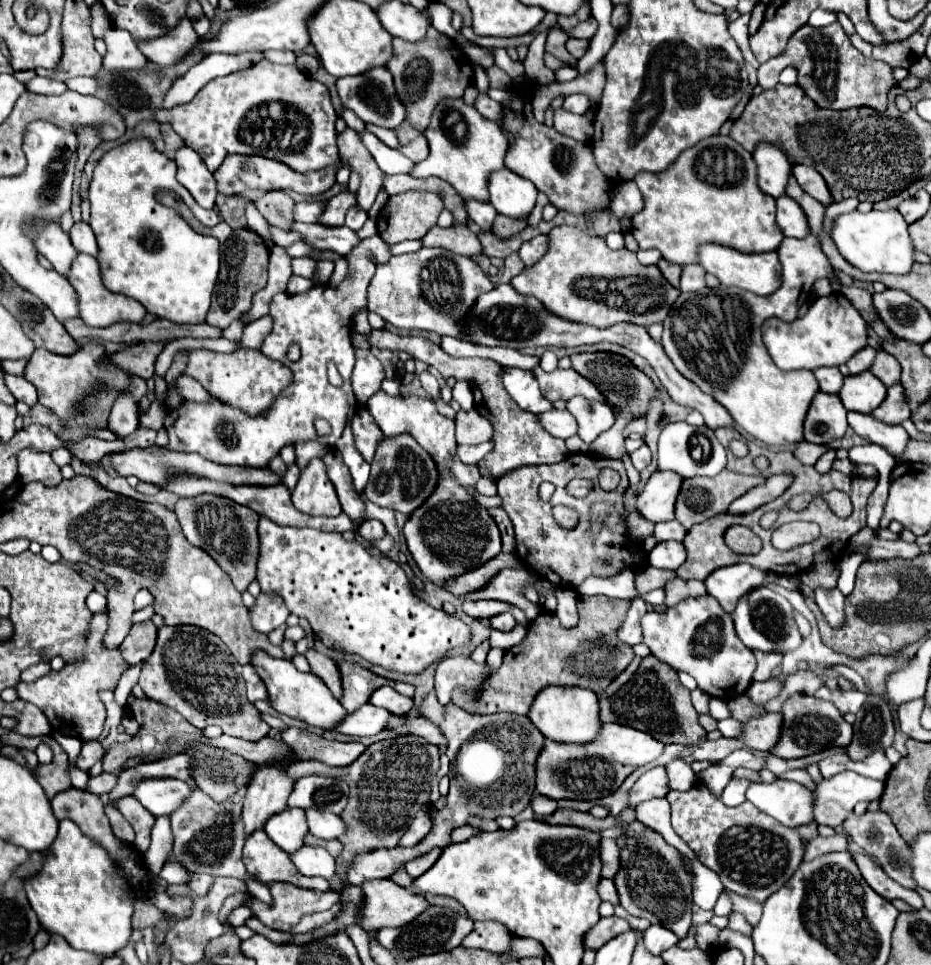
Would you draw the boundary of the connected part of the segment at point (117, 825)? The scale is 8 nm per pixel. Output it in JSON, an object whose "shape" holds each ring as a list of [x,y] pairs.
{"shape":[[[107,805],[107,807],[105,807],[105,813],[107,813],[109,821],[111,821],[113,833],[115,833],[121,841],[133,843],[133,839],[135,839],[135,831],[133,831],[133,827],[123,819],[123,815],[121,815],[115,807],[111,807],[111,805]]]}

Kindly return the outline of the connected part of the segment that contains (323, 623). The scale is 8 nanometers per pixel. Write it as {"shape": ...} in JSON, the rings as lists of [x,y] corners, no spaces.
{"shape":[[[265,517],[259,521],[259,539],[261,555],[257,563],[257,581],[261,583],[261,593],[281,597],[293,615],[309,621],[313,633],[325,647],[359,655],[389,671],[421,673],[451,649],[471,641],[469,625],[417,597],[405,571],[395,561],[369,555],[357,541],[345,541],[339,533],[323,533],[309,527],[281,527]]]}

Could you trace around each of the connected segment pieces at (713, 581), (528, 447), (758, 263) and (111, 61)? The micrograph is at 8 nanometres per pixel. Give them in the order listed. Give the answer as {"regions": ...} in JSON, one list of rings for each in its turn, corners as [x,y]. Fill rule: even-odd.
{"regions":[[[[737,563],[713,571],[705,585],[709,595],[713,595],[727,613],[733,613],[741,597],[749,595],[753,589],[761,585],[775,583],[777,579],[779,577],[771,571],[751,567],[749,563]]],[[[371,329],[371,333],[367,335],[367,341],[371,347],[379,347],[379,349],[391,349],[391,351],[407,351],[411,353],[411,357],[435,367],[445,379],[455,377],[455,381],[465,381],[471,385],[473,395],[475,395],[475,411],[481,413],[485,419],[491,421],[495,433],[493,433],[493,449],[491,453],[487,453],[481,461],[479,461],[479,471],[485,479],[499,479],[505,473],[525,467],[525,465],[551,465],[551,463],[559,463],[561,459],[565,459],[569,455],[565,441],[557,439],[553,435],[549,435],[545,431],[545,427],[541,425],[541,421],[537,419],[537,415],[529,413],[529,411],[521,411],[521,407],[517,407],[517,403],[513,403],[513,399],[509,399],[509,393],[503,387],[501,375],[503,375],[503,365],[493,361],[493,359],[455,359],[449,357],[439,345],[435,345],[429,339],[423,337],[401,337],[395,335],[387,329]]],[[[709,243],[709,245],[701,247],[699,263],[705,267],[707,273],[715,275],[721,281],[721,285],[725,285],[725,287],[741,287],[755,295],[769,295],[769,293],[777,291],[777,287],[781,285],[781,261],[779,261],[777,251],[739,253],[739,251],[733,251],[731,247],[721,247],[721,245]]],[[[111,27],[105,37],[107,53],[103,57],[103,69],[105,71],[129,71],[129,69],[143,69],[149,61],[139,51],[135,39],[129,35],[129,31],[121,31]]]]}

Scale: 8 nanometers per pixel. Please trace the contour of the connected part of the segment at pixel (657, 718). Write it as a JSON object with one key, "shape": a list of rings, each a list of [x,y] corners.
{"shape":[[[655,655],[643,657],[637,673],[613,697],[601,697],[601,721],[621,723],[645,731],[661,743],[679,743],[685,747],[697,745],[707,739],[707,731],[699,725],[699,713],[691,703],[691,693],[677,677],[677,671],[661,663]]]}

